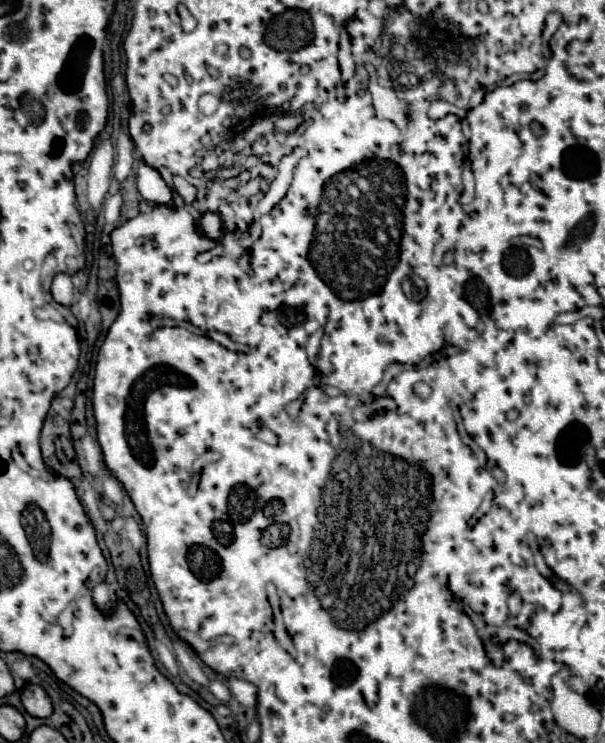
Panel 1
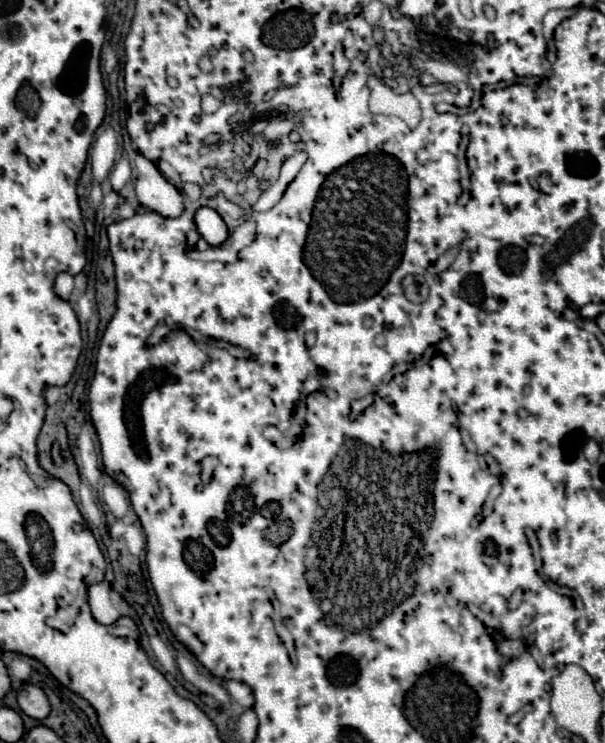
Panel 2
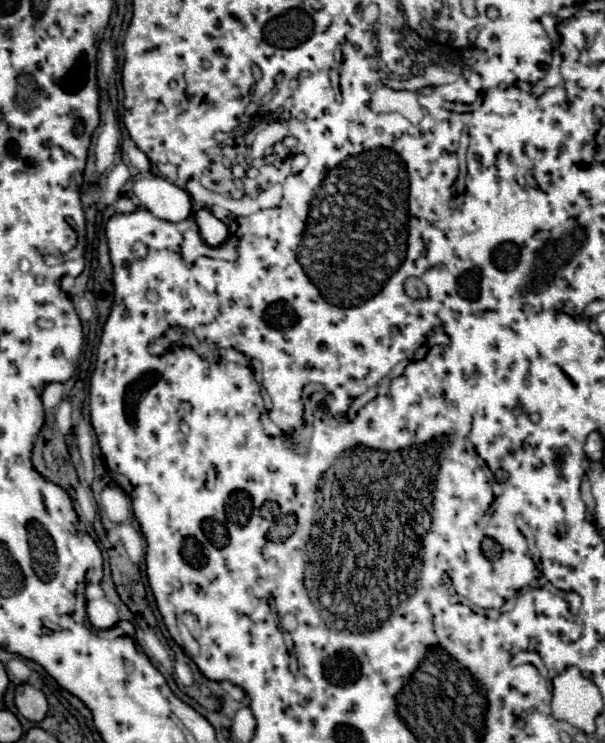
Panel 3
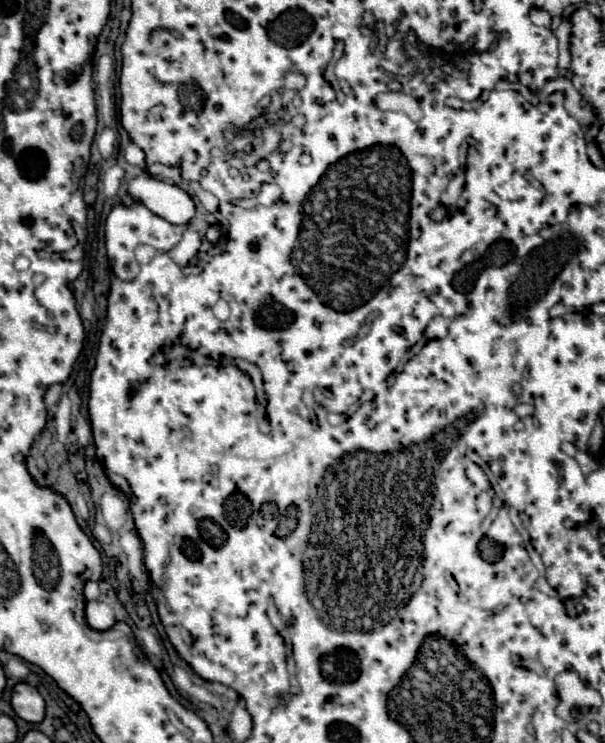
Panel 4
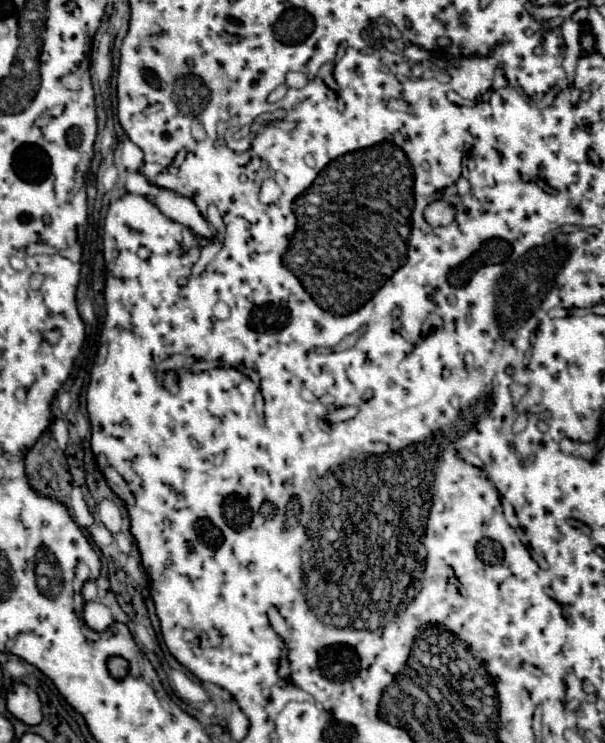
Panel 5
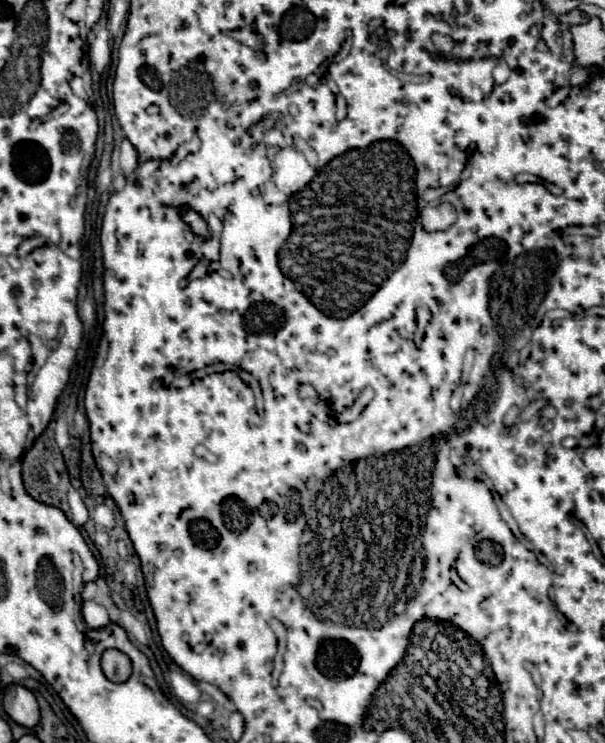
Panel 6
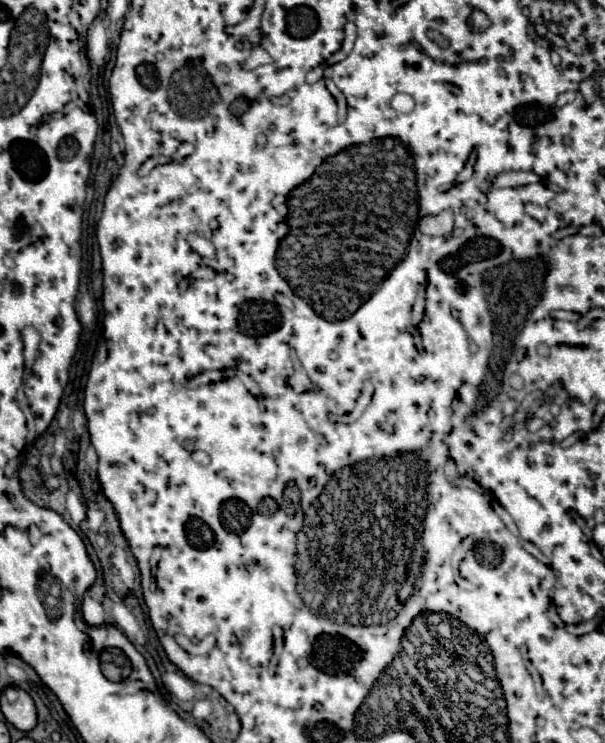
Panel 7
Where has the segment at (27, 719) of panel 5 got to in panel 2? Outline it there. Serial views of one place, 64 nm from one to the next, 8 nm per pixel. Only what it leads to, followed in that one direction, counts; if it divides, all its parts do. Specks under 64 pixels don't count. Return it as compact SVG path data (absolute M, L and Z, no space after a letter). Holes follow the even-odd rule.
M24 684L18 690L18 704L24 714L28 714L30 718L36 718L36 720L44 720L50 714L50 702L48 702L44 690L34 684Z

